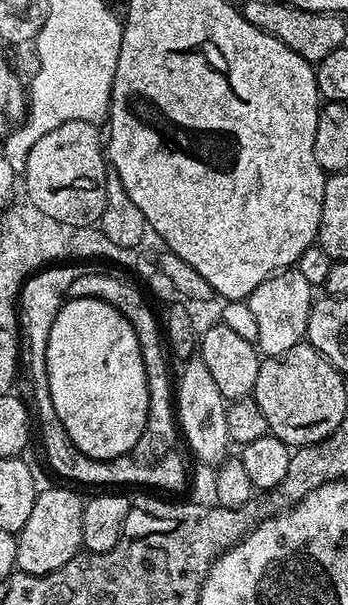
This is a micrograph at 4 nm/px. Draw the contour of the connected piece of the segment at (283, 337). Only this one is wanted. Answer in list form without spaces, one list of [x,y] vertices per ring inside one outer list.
[[[297,268],[280,270],[277,274],[268,275],[260,284],[256,284],[248,301],[252,308],[252,317],[256,320],[256,349],[259,355],[268,358],[280,356],[280,352],[288,352],[288,348],[306,338],[310,307],[316,301],[315,295],[310,294],[313,294],[312,288],[308,280],[300,276]]]

